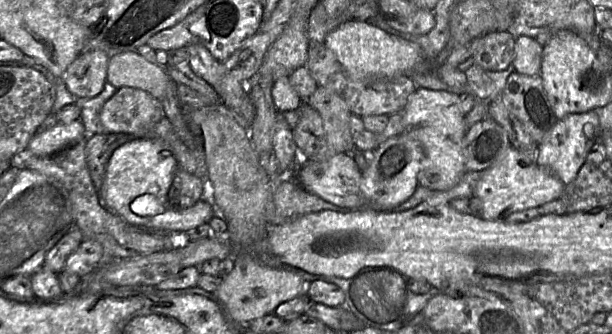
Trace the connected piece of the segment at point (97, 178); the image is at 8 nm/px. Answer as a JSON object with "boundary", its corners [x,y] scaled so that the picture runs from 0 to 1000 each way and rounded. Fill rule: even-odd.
{"boundary":[[[204,398],[144,401],[142,413],[139,416],[141,482],[142,482],[142,497],[144,497],[145,515],[147,515],[150,545],[152,545],[158,575],[162,578],[162,590],[163,590],[163,569],[168,554],[172,521],[173,521],[173,503],[175,503],[175,494],[176,494],[186,452],[191,443],[194,443],[196,437],[199,437],[201,431],[209,428],[224,413],[232,413],[232,410],[221,407],[216,401],[204,401]]]}

